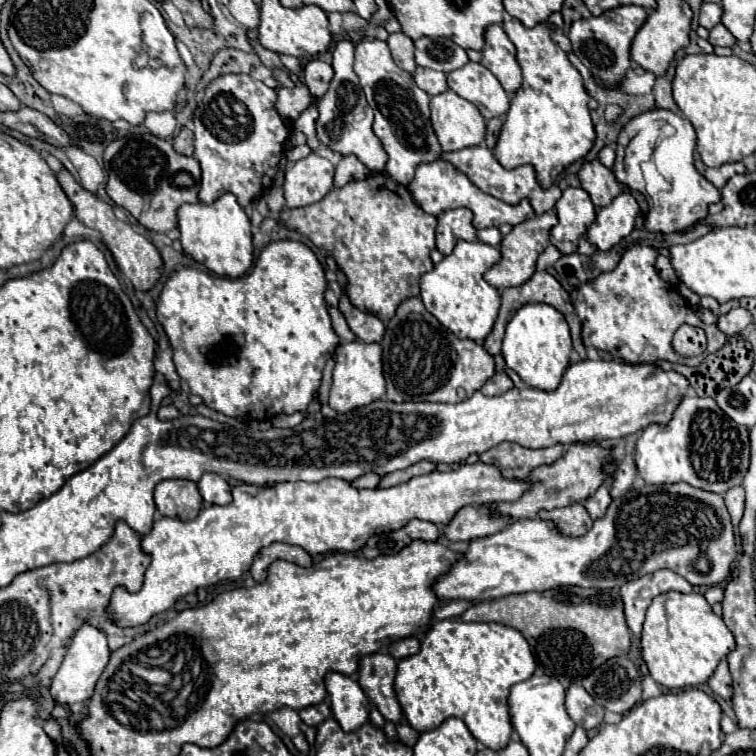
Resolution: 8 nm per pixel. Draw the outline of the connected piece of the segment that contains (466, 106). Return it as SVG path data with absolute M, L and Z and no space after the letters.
M453 91L431 97L431 123L443 151L459 151L485 139L483 115Z

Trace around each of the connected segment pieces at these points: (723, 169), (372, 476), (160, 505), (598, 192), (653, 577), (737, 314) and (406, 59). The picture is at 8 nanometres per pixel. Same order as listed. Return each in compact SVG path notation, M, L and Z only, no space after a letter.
M697 157L695 159L695 167L697 167L697 171L705 177L705 179L709 179L717 189L723 189L725 187L725 183L733 177L733 175L737 175L737 173L747 173L747 169L745 169L745 165L741 163L741 161L737 161L737 163L725 163L725 165L721 165L721 167L707 167L707 165L703 165L703 161Z
M369 473L369 475L361 475L359 479L351 481L351 485L357 487L357 489L373 489L373 487L377 487L379 479L381 479L381 477L379 477L377 473Z
M167 479L155 487L155 505L165 517L195 519L203 505L203 497L193 481Z
M597 159L585 163L577 175L579 175L581 187L591 195L595 207L605 207L619 193L630 192L637 199L640 209L645 214L644 217L646 216L648 205L645 197L641 193L625 187L625 183L617 183L617 177L613 175L613 171L607 169L605 165L601 165Z
M659 569L655 573L649 573L641 579L629 581L619 589L623 607L625 607L625 619L633 633L633 637L641 639L641 625L645 621L645 613L649 609L649 603L667 591L681 591L691 593L693 585L669 569Z
M735 307L727 315L719 315L717 327L727 335L737 335L737 333L745 331L751 321L753 321L753 317L749 315L749 311L745 311L743 307Z
M393 33L387 39L387 45L391 49L391 55L395 63L405 69L407 73L413 73L417 69L417 63L413 59L413 41L405 33Z

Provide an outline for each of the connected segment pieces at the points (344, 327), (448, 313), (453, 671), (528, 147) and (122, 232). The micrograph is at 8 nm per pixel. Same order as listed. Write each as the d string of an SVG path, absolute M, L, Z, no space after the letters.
M331 307L331 309L329 309L329 315L331 315L331 321L333 321L335 333L337 333L343 341L355 341L355 335L351 333L351 329L349 329L345 317L341 315L341 311L335 309L335 307Z
M459 241L451 255L443 257L441 263L433 267L431 273L421 277L421 301L425 309L439 319L439 323L449 329L459 339L485 339L499 313L501 295L489 285L483 275L501 259L501 251L485 245L481 241Z
M435 621L421 641L421 651L413 657L399 661L399 671L395 679L397 699L409 721L409 725L423 733L433 731L445 719L457 717L463 719L471 735L489 749L503 749L513 735L513 725L509 717L509 689L515 683L529 679L537 663L533 659L531 647L525 637L507 625L501 623L465 623L465 621Z
M507 17L505 33L517 47L517 61L523 69L523 85L515 91L507 119L495 145L495 157L505 169L531 163L543 187L551 187L555 177L571 163L583 159L595 143L589 93L581 73L569 61L567 53L553 41L557 27L549 21L537 27L525 27L519 19Z
M63 167L59 173L57 173L57 181L59 185L63 187L63 191L67 193L67 197L73 201L75 205L75 215L77 219L85 225L85 227L91 227L91 229L97 229L105 241L105 245L109 247L109 251L113 253L117 265L121 267L121 271L127 275L127 279L133 283L135 289L139 291L149 291L157 279L161 277L161 269L163 269L163 261L161 261L161 255L159 251L155 249L155 245L145 239L143 235L139 235L129 223L121 221L115 217L113 213L113 207L109 203L105 203L103 199L99 199L97 195L85 191L75 179L73 175Z

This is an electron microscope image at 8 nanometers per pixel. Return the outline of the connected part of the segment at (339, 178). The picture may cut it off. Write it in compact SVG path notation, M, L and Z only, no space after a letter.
M343 155L337 165L337 171L335 171L335 185L341 187L351 179L363 179L369 173L371 171L355 155Z

